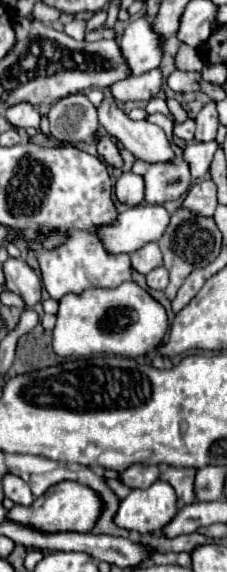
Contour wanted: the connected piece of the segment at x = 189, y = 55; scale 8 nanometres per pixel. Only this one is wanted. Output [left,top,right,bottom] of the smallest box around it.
[176,45,198,73]

